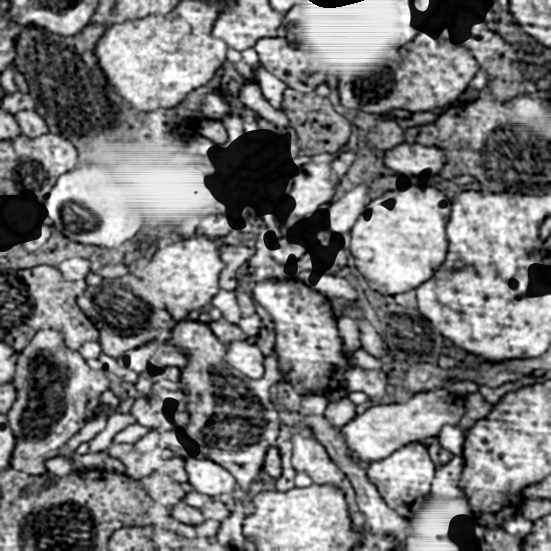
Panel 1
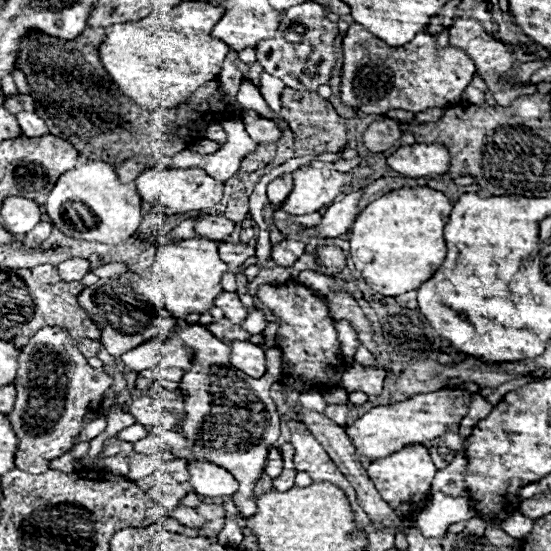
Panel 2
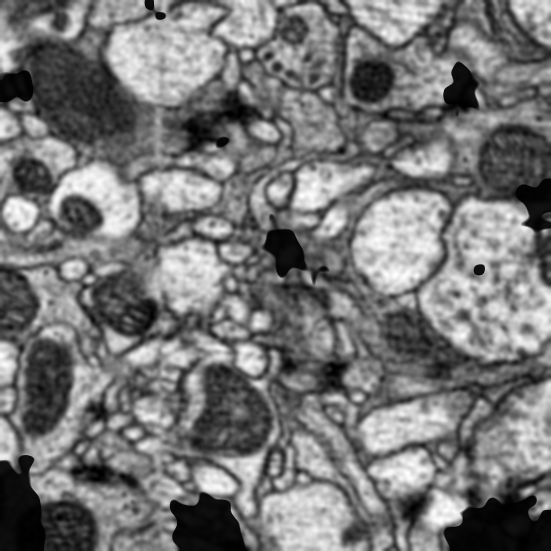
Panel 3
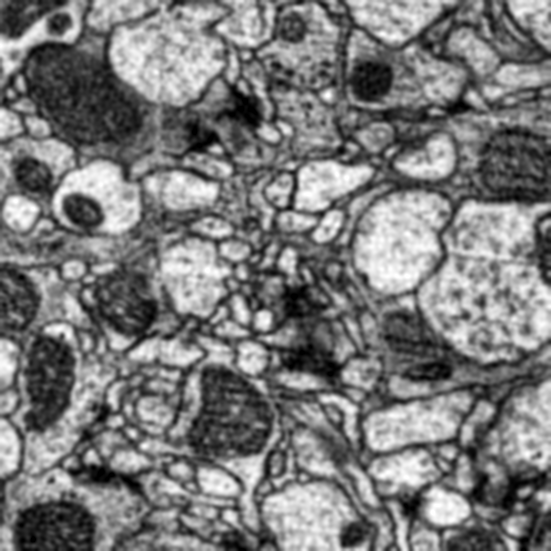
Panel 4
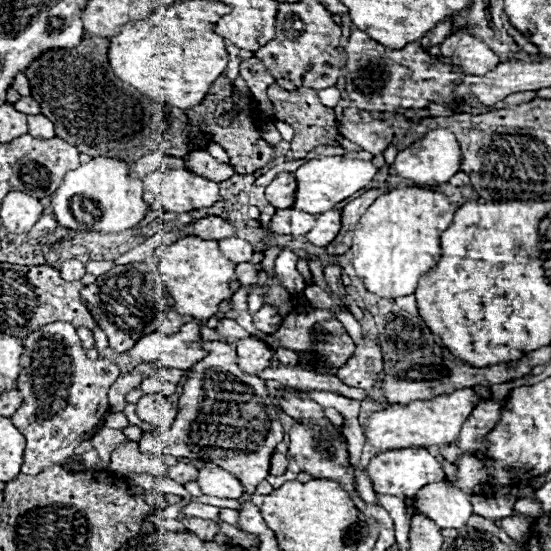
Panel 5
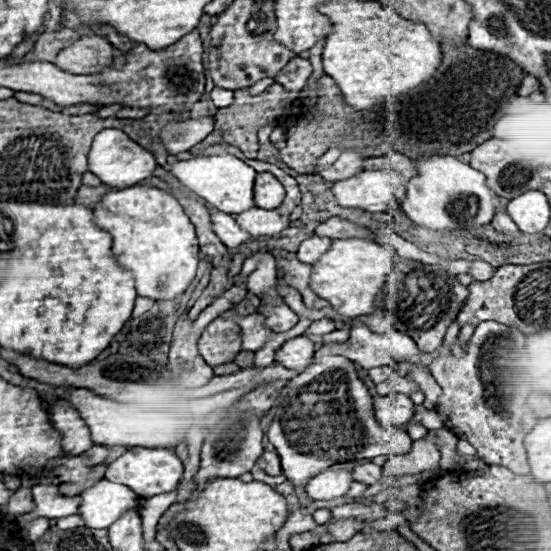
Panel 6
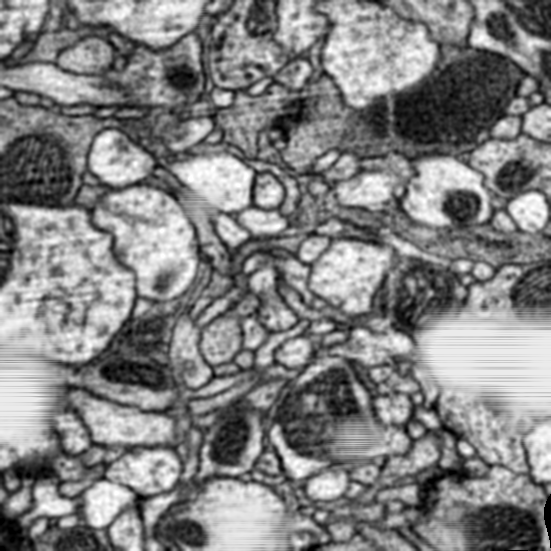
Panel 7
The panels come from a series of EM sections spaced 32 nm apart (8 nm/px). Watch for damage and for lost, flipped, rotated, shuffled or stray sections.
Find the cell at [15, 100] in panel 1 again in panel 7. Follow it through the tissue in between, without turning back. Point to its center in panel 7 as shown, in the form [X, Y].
[517, 106]

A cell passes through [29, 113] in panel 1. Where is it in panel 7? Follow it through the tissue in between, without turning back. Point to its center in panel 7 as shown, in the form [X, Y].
[506, 128]

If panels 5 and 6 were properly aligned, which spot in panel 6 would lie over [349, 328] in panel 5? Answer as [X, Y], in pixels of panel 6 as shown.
[201, 328]

